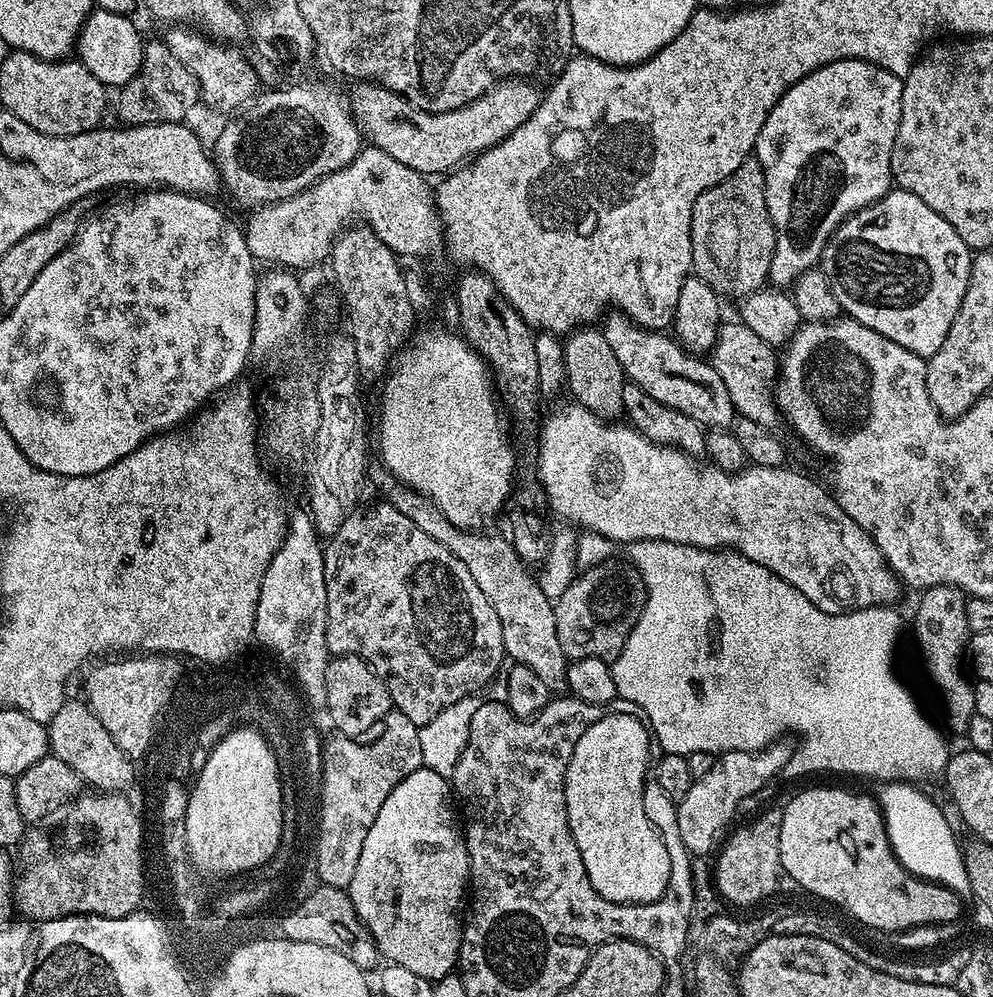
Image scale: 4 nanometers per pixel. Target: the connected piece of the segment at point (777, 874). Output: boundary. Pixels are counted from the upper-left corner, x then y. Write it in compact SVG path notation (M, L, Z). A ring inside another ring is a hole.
M779 807L761 811L749 824L737 827L723 841L714 861L715 889L725 901L732 904L756 904L779 888L789 887L788 875L780 861L782 811ZM736 832L736 833L735 833ZM720 856L720 857L719 857ZM728 899L728 900L727 900Z

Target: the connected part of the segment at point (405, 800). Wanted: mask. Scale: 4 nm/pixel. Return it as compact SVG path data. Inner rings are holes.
M419 768L414 770L414 774L410 774L406 778L402 778L402 782L398 782L398 786L394 786L394 790L390 790L390 798L386 798L386 802L382 802L382 810L378 810L378 818L374 818L374 826L370 826L370 834L366 834L366 842L362 842L362 855L358 858L358 866L354 870L354 878L349 882L346 889L350 899L354 902L354 910L358 910L358 914L362 918L362 922L370 930L370 934L374 938L374 942L378 946L381 957L389 964L397 964L398 966L407 966L413 974L422 974L422 978L435 981L438 978L449 975L457 967L460 958L460 940L464 936L464 926L466 923L466 893L470 888L470 869L468 867L468 842L465 833L462 831L462 824L456 821L456 808L452 805L454 801L454 789L450 783L449 777L438 774L429 768Z

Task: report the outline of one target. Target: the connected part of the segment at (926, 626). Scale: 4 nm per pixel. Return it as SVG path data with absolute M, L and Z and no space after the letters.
M943 584L925 588L919 596L920 601L916 604L916 617L912 620L912 628L916 631L916 644L920 647L924 668L928 671L933 686L940 691L940 700L944 703L949 726L960 734L967 733L970 718L976 715L976 711L973 681L966 675L966 649L970 629L966 618L965 593L958 588L951 588L949 584Z

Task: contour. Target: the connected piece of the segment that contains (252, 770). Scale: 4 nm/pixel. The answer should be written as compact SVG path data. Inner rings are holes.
M233 728L213 746L212 752L199 765L198 774L196 785L188 792L186 806L188 859L200 876L234 878L239 868L260 864L260 860L276 848L276 836L280 836L280 784L276 784L276 764L272 764L272 756L268 756L268 748L264 748L260 736Z

